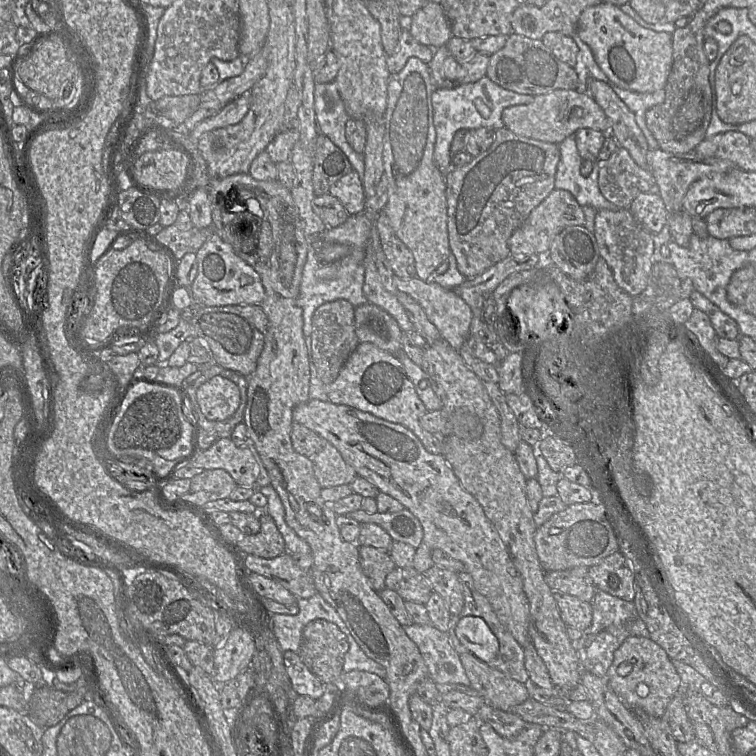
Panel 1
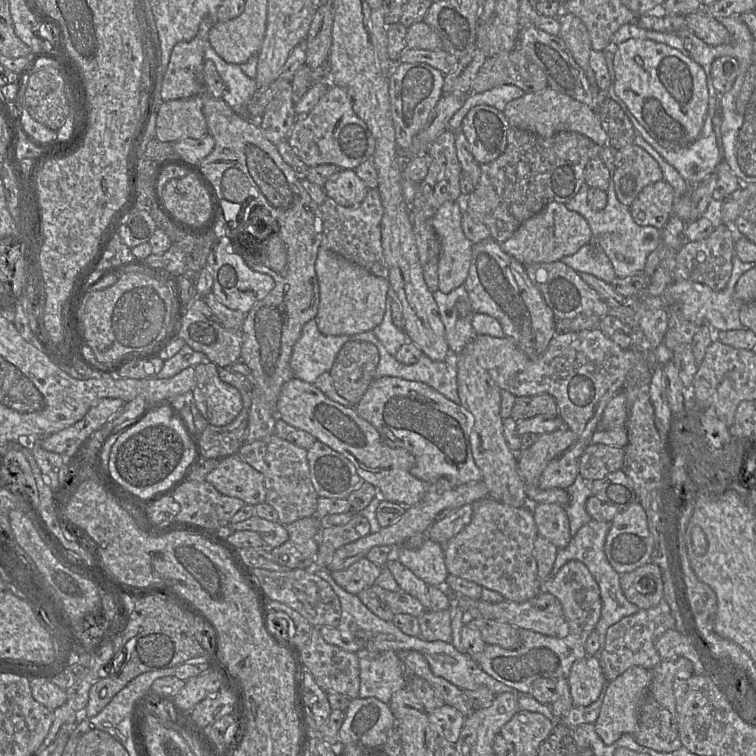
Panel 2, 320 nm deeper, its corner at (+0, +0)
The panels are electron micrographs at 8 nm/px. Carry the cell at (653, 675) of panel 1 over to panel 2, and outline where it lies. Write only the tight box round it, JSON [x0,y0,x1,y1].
[594,666,652,745]

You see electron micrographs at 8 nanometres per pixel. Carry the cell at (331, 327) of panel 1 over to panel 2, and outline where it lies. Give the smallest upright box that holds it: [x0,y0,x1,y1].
[330,341,379,405]

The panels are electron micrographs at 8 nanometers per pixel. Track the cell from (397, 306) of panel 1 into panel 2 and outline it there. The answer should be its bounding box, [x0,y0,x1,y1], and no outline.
[373,288,410,356]

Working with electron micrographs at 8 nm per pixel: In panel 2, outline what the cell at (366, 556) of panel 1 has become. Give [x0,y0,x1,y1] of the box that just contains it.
[331,557,381,595]

